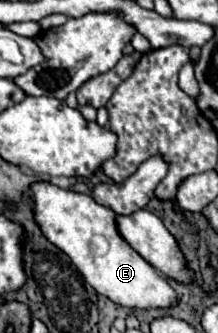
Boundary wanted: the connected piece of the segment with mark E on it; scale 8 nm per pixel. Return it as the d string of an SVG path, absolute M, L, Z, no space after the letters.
M50 181L32 183L30 193L34 201L32 213L44 237L70 257L84 281L90 283L98 293L106 295L118 305L138 309L170 307L178 303L178 297L168 281L160 277L148 261L134 253L126 241L122 241L116 229L116 213L112 209L98 205L86 193L62 189Z

